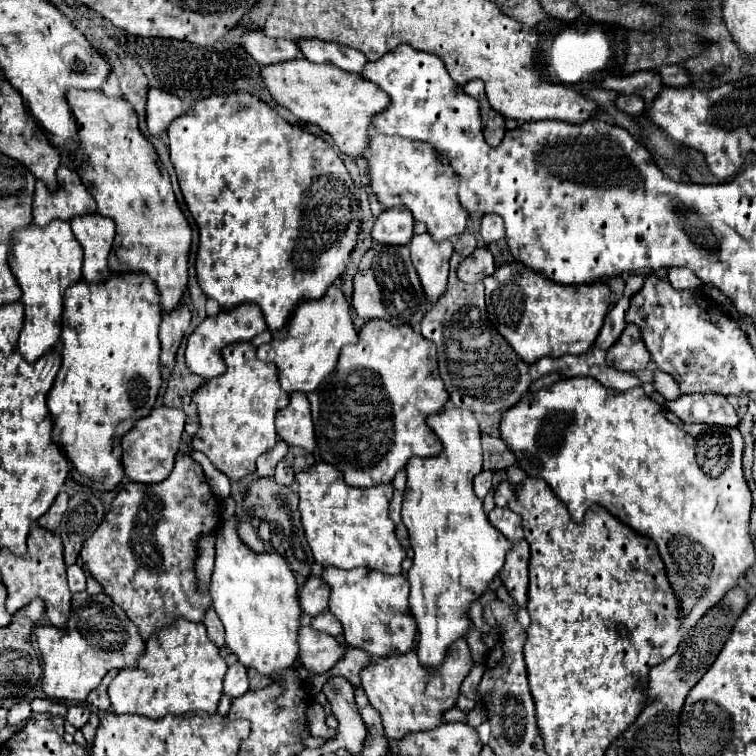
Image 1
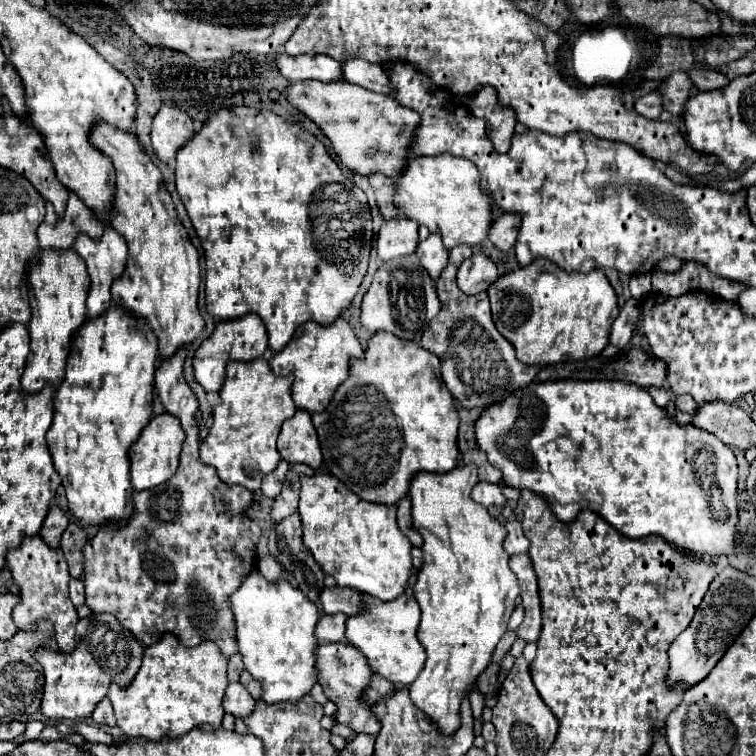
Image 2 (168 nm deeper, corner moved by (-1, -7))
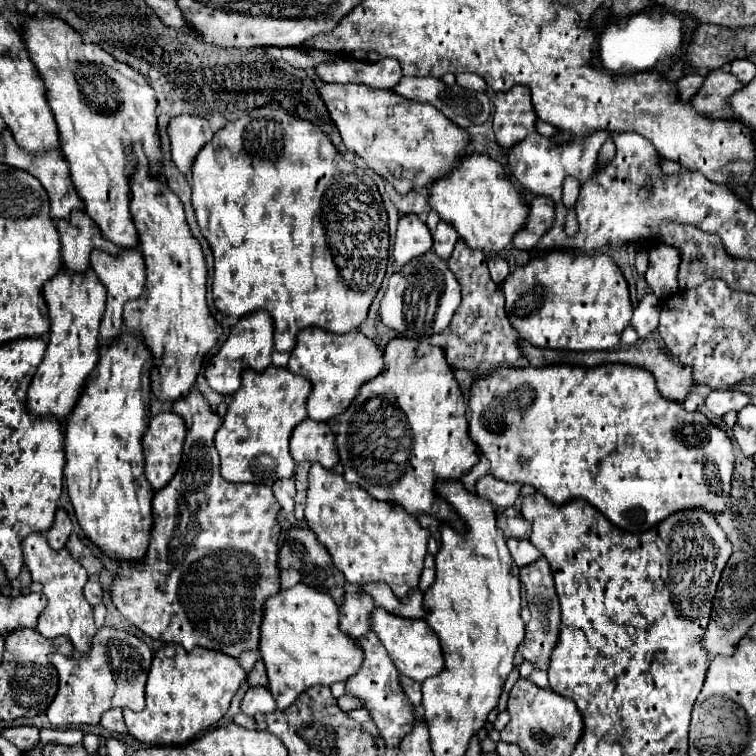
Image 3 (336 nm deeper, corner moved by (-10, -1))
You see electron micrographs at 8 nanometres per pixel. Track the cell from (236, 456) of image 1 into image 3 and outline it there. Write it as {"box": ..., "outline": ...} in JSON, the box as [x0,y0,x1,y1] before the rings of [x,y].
{"box":[215,367,311,485],"outline":[[[267,367],[263,373],[243,371],[243,383],[233,395],[223,425],[215,435],[215,447],[221,457],[221,477],[229,483],[273,485],[279,479],[295,475],[295,461],[289,453],[289,437],[295,425],[307,419],[305,401],[311,383],[287,367]]]}

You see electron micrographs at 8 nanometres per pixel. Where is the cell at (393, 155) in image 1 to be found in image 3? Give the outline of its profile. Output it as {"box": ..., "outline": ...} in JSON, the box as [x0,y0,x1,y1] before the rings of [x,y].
{"box":[431,153,529,253],"outline":[[[473,153],[461,159],[459,167],[433,183],[431,207],[439,217],[455,227],[461,239],[471,249],[499,253],[511,245],[515,233],[527,225],[529,205],[505,173],[503,165],[493,161],[487,153]]]}

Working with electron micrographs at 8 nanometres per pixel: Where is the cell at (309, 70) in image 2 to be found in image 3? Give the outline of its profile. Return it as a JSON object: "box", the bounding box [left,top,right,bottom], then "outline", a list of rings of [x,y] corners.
{"box":[317,57,401,91],"outline":[[[385,57],[377,63],[363,63],[355,59],[335,61],[335,63],[321,63],[317,67],[317,75],[325,83],[355,83],[367,85],[371,89],[387,89],[393,91],[401,77],[399,61],[393,57]]]}

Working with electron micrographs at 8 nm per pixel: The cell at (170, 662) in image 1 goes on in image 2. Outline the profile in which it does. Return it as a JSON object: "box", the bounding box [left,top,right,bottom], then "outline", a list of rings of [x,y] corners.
{"box":[108,633,228,741],"outline":[[[164,633],[160,641],[144,649],[142,667],[126,689],[110,685],[108,697],[112,701],[118,727],[124,735],[146,737],[150,741],[180,737],[202,723],[220,727],[224,717],[222,697],[228,685],[226,663],[226,657],[212,641],[202,641],[196,647],[184,647],[174,633]]]}

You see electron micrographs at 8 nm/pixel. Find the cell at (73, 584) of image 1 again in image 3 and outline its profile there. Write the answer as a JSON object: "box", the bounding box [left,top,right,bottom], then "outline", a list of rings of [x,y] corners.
{"box":[85,581,103,605],"outline":[[[89,581],[87,585],[85,585],[85,599],[89,601],[89,605],[97,605],[97,603],[101,603],[103,601],[103,589],[101,589],[101,583],[97,583],[97,581]]]}

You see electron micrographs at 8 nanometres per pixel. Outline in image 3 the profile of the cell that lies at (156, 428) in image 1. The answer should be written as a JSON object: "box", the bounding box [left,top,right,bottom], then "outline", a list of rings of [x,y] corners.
{"box":[143,413,185,491],"outline":[[[159,413],[149,421],[149,427],[143,435],[145,477],[155,491],[163,489],[163,485],[173,479],[181,463],[185,433],[185,421],[177,413]]]}

